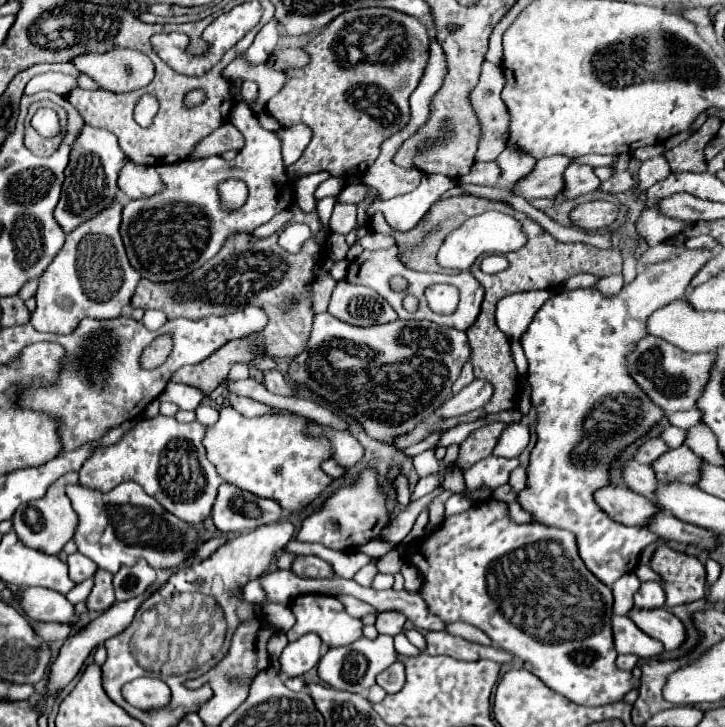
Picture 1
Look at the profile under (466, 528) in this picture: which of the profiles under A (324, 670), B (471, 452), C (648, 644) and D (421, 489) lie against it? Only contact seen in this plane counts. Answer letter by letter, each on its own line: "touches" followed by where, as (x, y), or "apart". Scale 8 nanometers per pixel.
A: apart
B: apart
C: touches (612, 635)
D: apart

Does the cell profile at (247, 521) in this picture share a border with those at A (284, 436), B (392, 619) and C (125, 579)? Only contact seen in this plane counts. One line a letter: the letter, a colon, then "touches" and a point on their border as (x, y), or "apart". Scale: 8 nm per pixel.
A: touches (257, 495)
B: apart
C: apart

